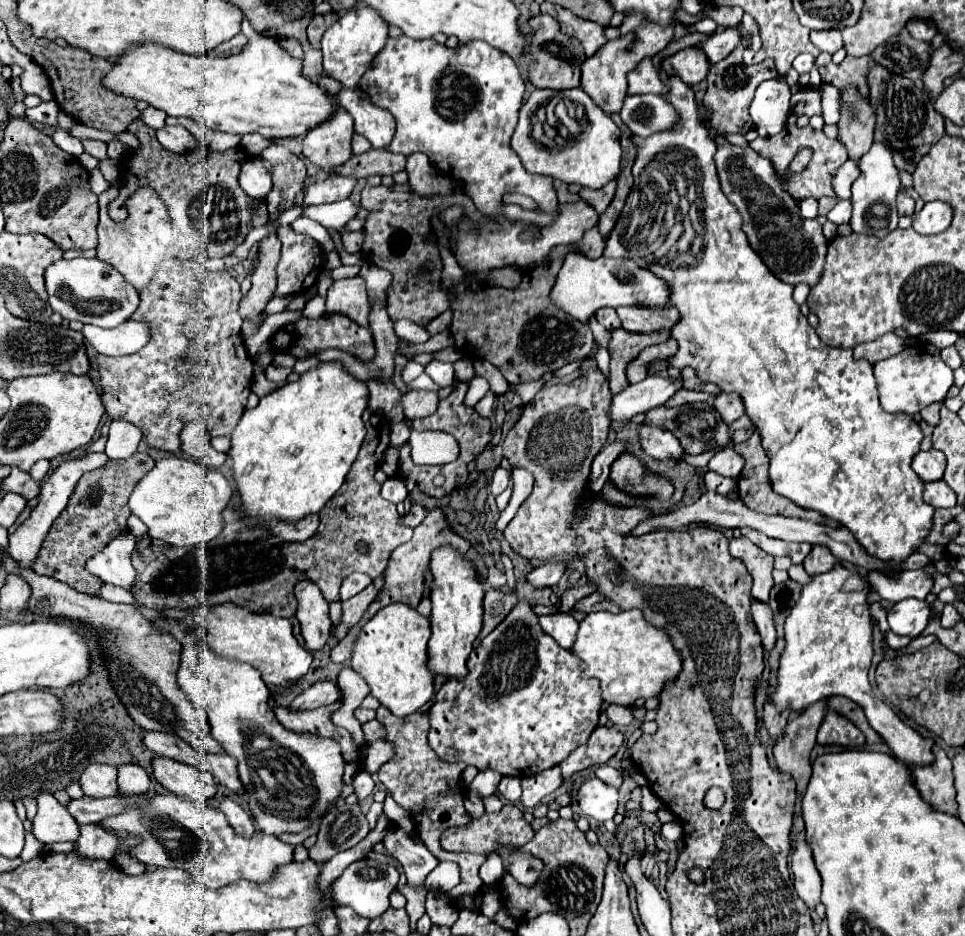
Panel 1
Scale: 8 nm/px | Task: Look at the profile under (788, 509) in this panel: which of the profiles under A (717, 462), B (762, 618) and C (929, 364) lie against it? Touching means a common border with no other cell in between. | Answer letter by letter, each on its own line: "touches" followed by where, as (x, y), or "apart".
A: touches (742, 458)
B: apart
C: apart

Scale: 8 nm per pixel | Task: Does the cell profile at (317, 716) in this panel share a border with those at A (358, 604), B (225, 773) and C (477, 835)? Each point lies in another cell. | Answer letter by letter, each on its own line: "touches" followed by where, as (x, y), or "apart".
A: apart
B: apart
C: apart

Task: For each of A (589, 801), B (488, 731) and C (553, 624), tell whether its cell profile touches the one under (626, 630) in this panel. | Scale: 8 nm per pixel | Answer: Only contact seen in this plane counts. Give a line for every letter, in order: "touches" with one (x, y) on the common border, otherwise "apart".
A: apart
B: touches (578, 658)
C: touches (575, 636)

